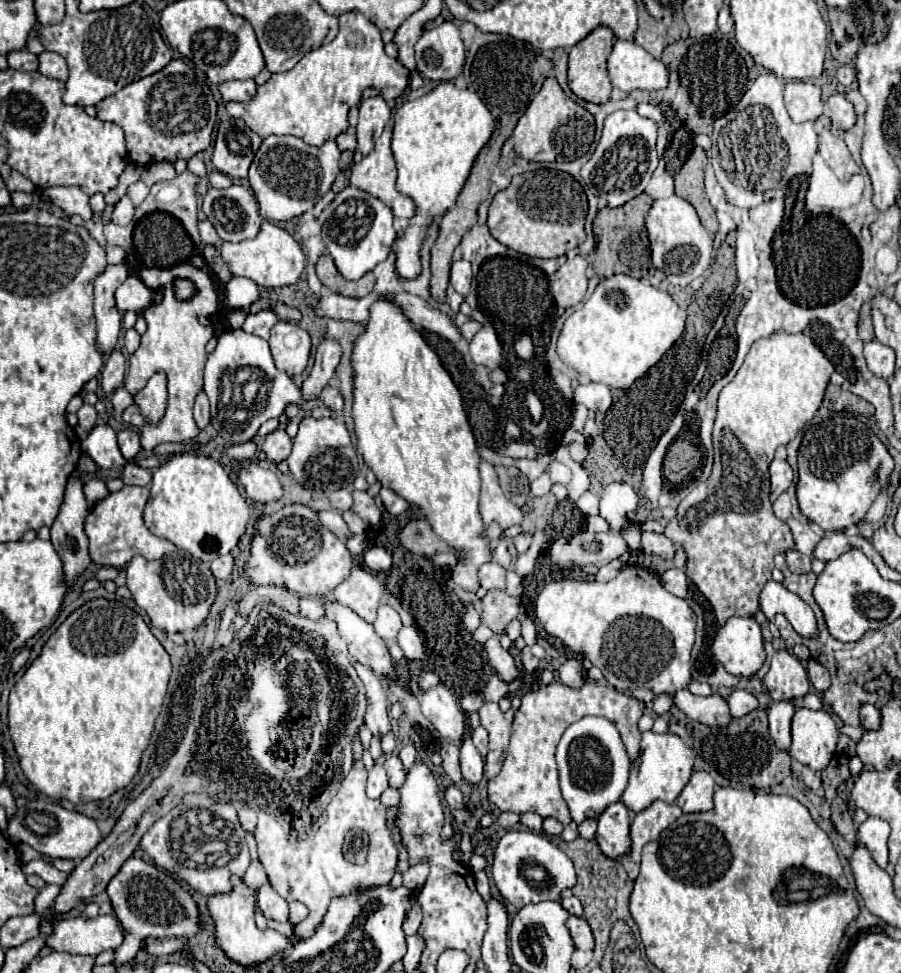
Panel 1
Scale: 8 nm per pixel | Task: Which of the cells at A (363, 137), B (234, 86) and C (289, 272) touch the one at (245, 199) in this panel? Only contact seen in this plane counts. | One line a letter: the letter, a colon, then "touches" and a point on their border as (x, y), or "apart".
A: apart
B: apart
C: touches (246, 238)

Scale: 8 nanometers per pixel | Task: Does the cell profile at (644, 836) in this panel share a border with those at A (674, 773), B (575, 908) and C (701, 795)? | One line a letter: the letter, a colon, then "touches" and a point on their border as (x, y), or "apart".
A: touches (652, 804)
B: apart
C: touches (680, 807)

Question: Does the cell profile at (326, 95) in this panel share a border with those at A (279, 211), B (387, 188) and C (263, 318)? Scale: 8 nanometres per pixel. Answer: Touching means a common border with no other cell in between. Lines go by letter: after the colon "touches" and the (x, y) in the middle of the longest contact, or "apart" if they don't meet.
A: touches (299, 137)
B: apart
C: apart

